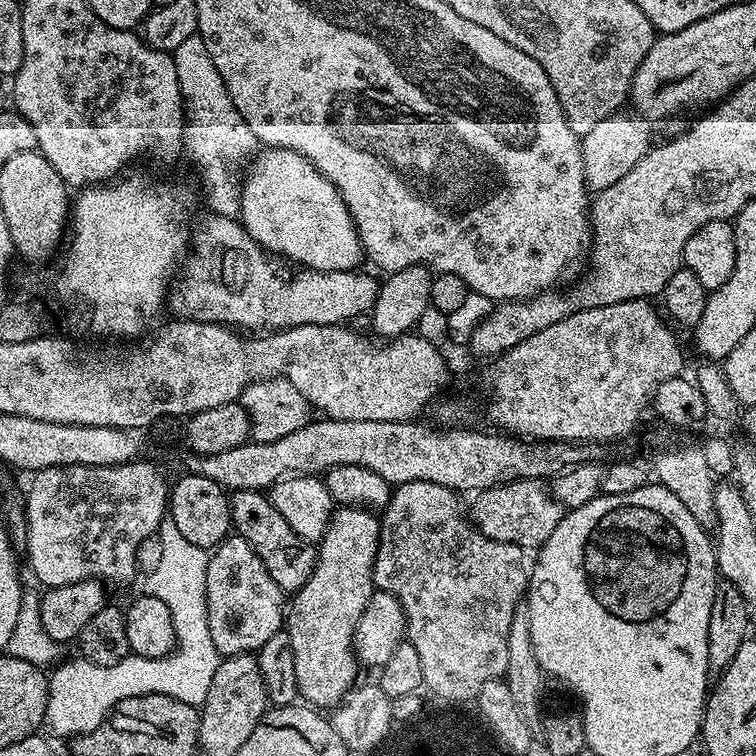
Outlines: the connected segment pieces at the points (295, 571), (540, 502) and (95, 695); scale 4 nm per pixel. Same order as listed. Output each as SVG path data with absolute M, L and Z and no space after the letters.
M242 490L231 493L230 503L232 506L232 527L235 535L250 542L254 554L258 554L258 558L262 558L262 566L266 566L266 574L270 574L270 578L274 578L274 582L278 582L278 586L285 594L295 594L299 588L306 586L316 565L317 545L313 541L303 540L298 534L294 534L294 530L290 530L290 525L286 523L286 518L282 518L282 514L278 514L278 510L274 510L271 499L263 491Z
M512 480L508 484L499 484L497 488L485 488L483 492L475 493L476 500L470 504L470 519L486 538L494 538L498 542L510 542L517 544L519 548L525 550L538 550L554 534L554 526L564 517L565 509L552 497L551 491L547 487L543 488L540 480Z
M170 518L160 523L158 541L160 540L160 557L148 576L147 595L166 602L170 609L170 618L174 618L174 632L176 647L169 656L162 658L142 658L128 655L118 666L98 666L94 662L83 658L57 663L48 676L48 701L44 724L56 736L75 738L92 732L104 720L108 719L111 711L118 702L126 698L137 696L169 696L187 704L203 705L206 694L210 690L210 682L214 682L214 670L218 670L222 659L218 649L214 646L214 638L210 638L210 622L208 621L208 607L206 606L206 570L208 569L209 553L205 549L194 546L178 531L178 526Z

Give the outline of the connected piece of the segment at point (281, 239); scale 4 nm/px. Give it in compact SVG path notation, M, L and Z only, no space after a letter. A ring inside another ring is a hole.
M265 147L257 151L251 161L252 169L243 177L240 185L240 215L238 217L245 230L267 252L283 258L296 266L311 268L314 271L346 271L355 269L362 260L360 235L348 209L348 203L302 154L285 148Z

